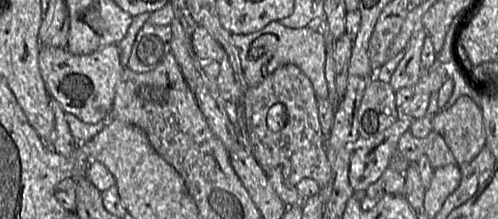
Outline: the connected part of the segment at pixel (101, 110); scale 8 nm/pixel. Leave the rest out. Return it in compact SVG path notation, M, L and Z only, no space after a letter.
M111 44L87 55L73 55L66 48L41 47L39 69L51 99L55 100L65 113L71 113L81 121L90 124L108 120L116 88L124 70L117 45Z

